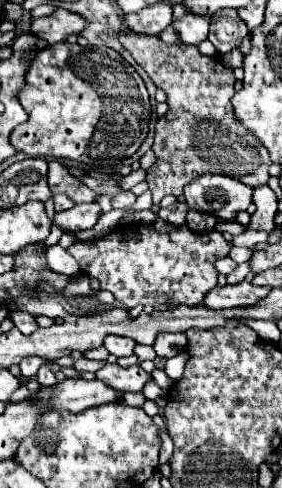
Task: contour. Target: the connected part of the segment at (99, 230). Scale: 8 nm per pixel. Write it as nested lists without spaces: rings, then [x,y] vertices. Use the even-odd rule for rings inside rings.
[[[113,209],[103,213],[95,226],[88,230],[76,232],[77,239],[80,241],[92,241],[101,238],[115,229],[117,223],[123,218],[127,209]]]

